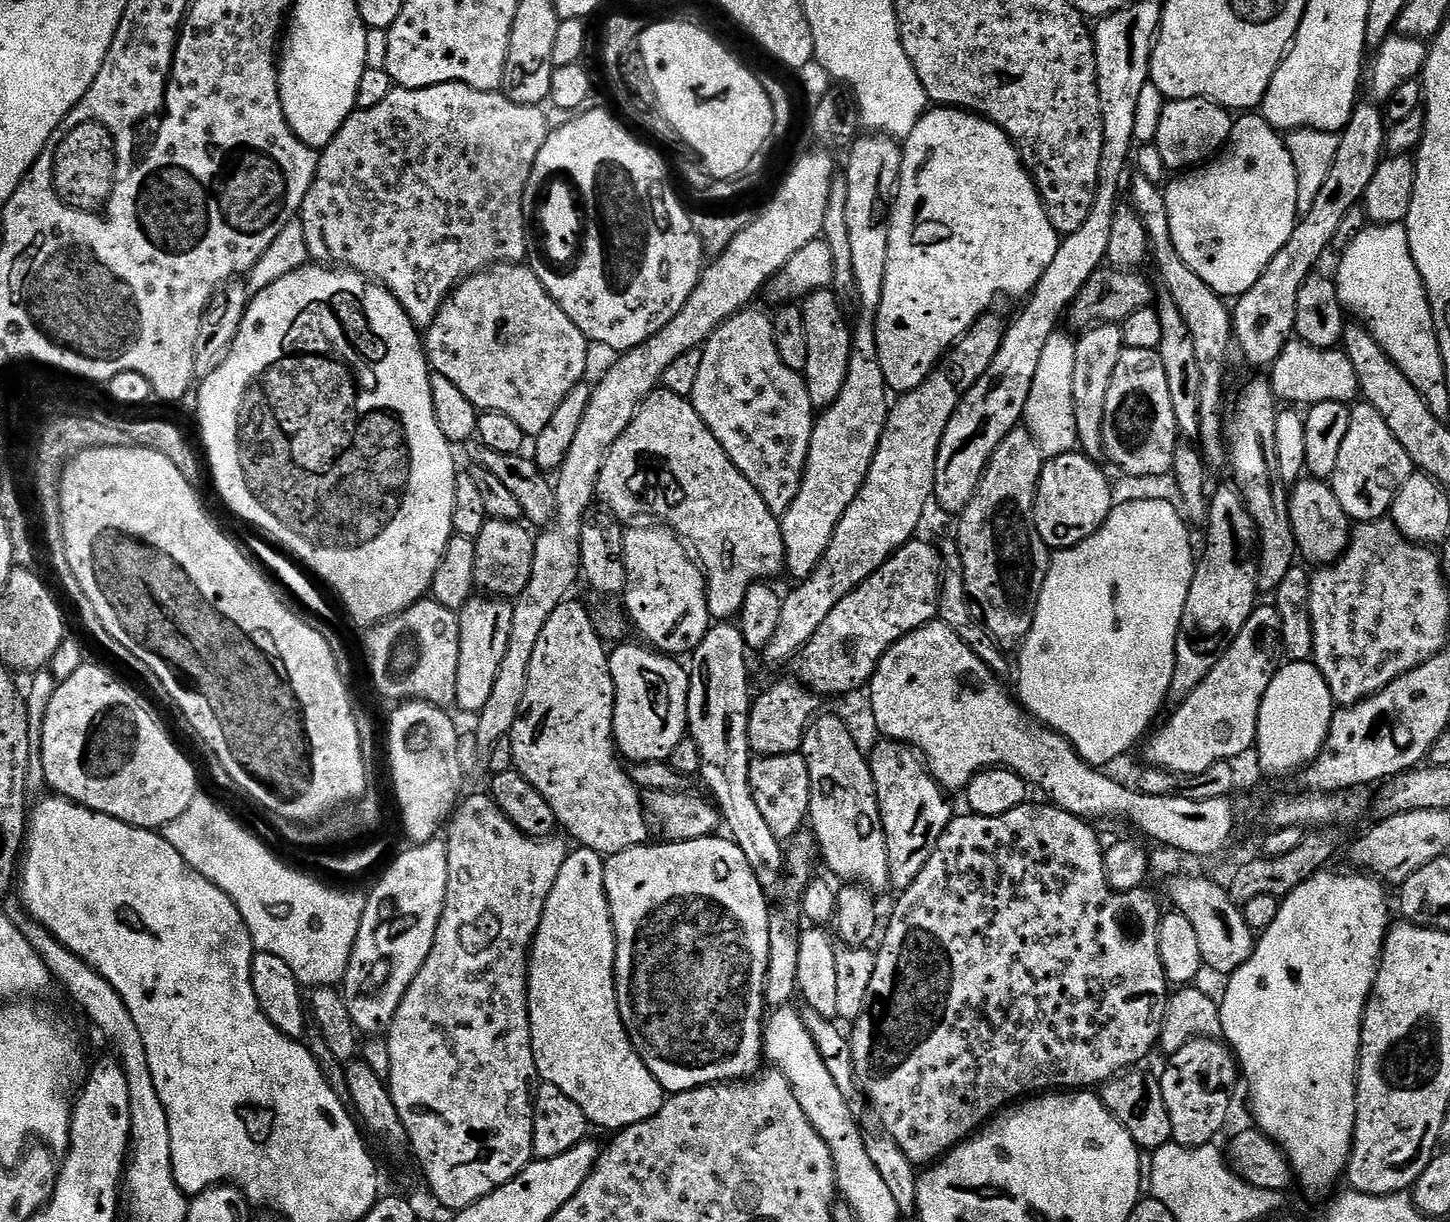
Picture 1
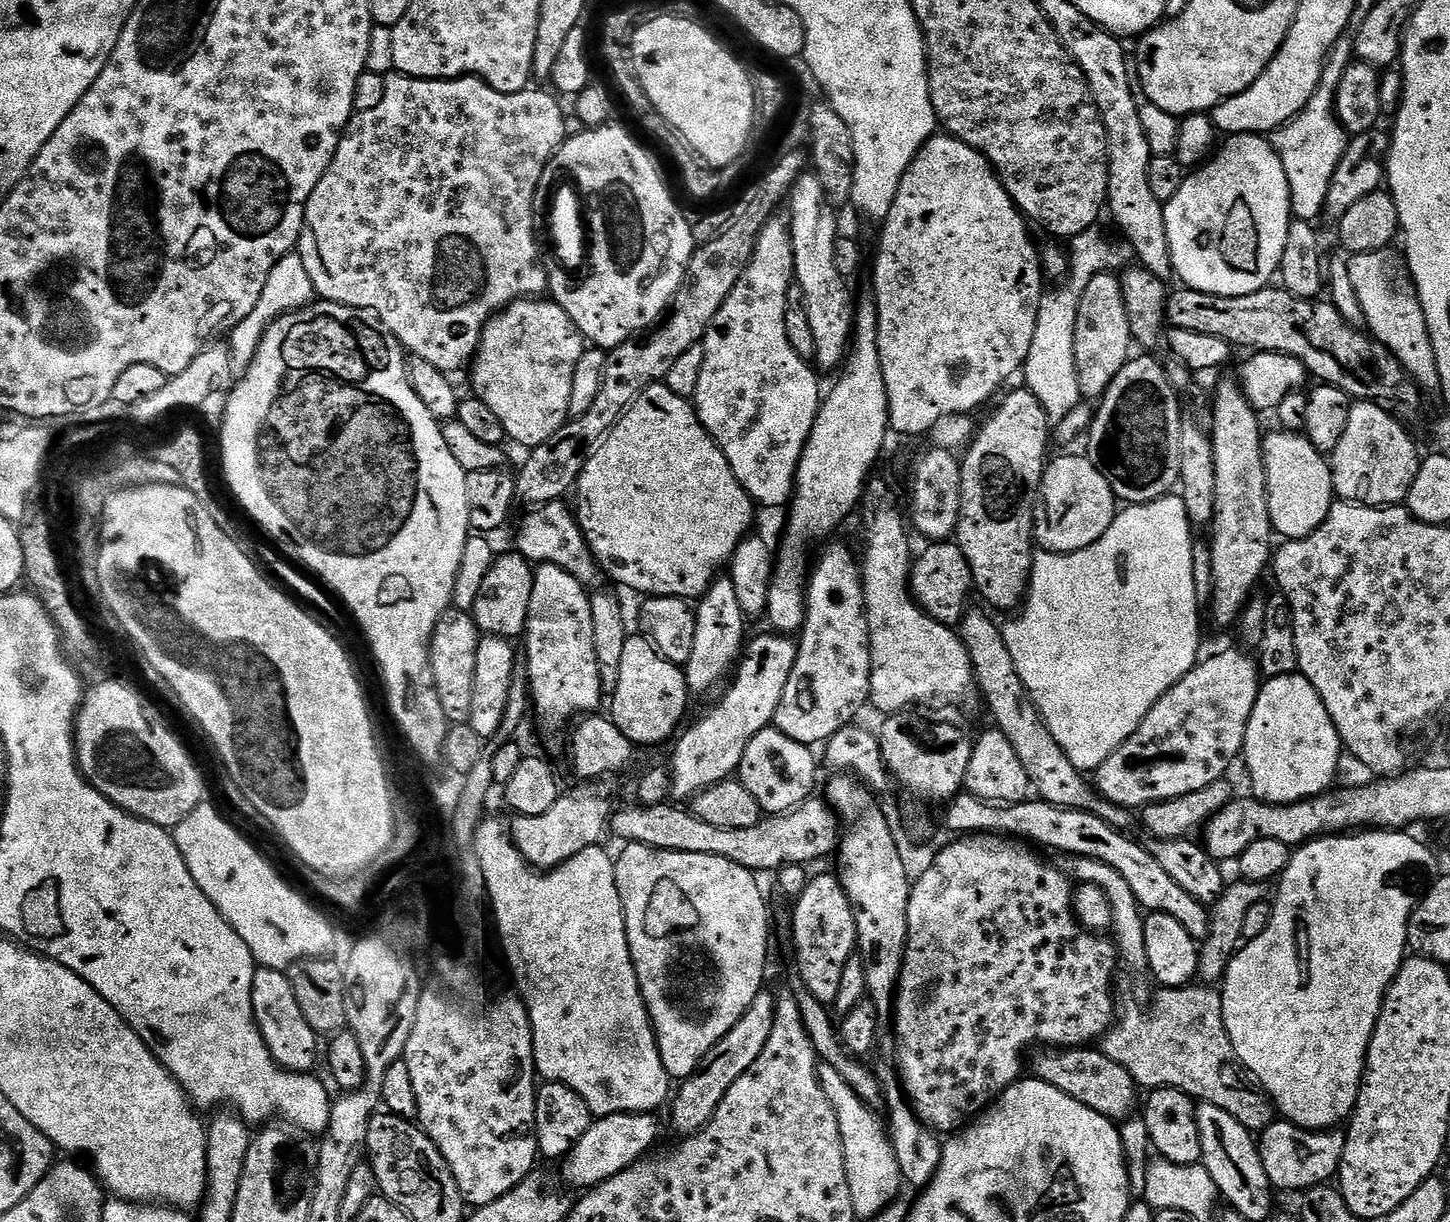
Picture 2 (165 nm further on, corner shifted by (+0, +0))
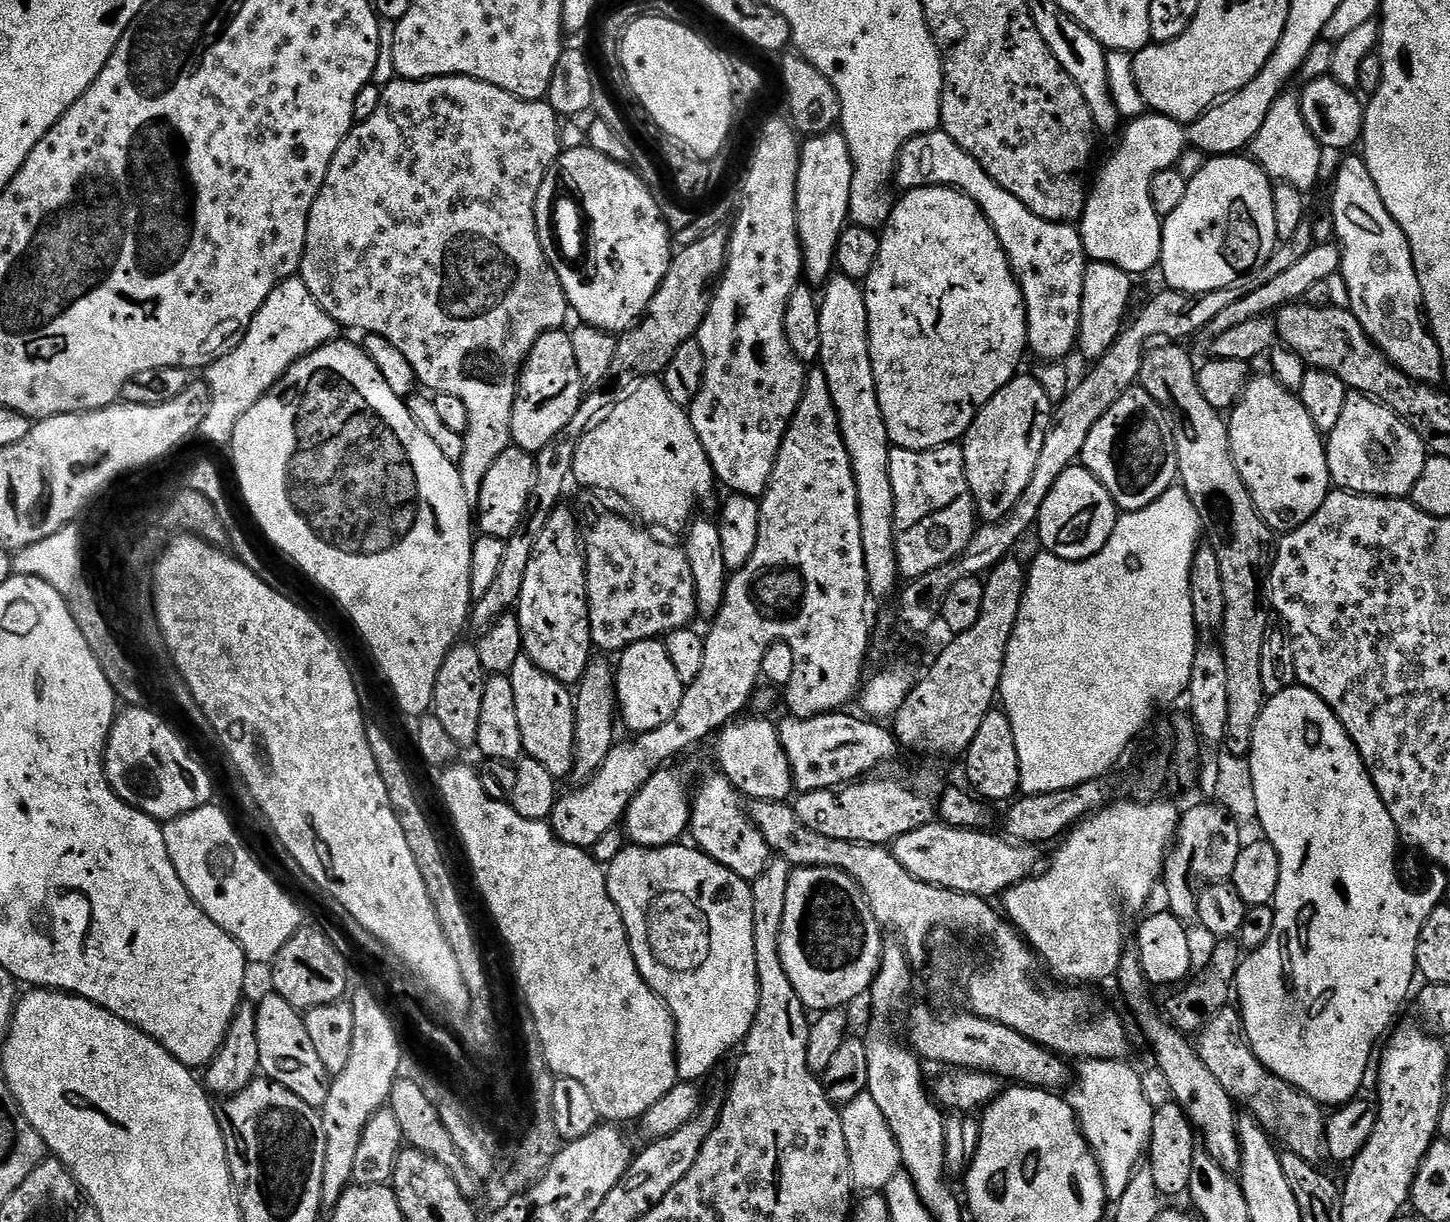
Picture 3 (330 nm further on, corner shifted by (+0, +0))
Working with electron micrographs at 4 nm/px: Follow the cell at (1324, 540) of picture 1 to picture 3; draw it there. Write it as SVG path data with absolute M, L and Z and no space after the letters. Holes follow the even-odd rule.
M1270 374L1257 380L1256 377L1249 379L1244 395L1231 409L1230 415L1226 423L1234 466L1238 466L1238 474L1250 490L1258 514L1277 533L1293 532L1315 514L1330 491L1328 454L1321 432L1314 422L1310 422L1310 414L1306 414L1306 406L1302 406L1299 395L1287 392Z

